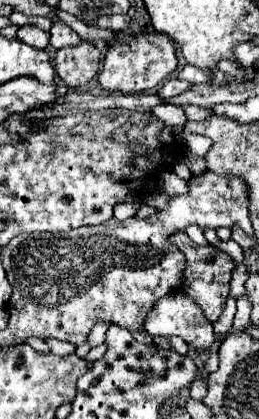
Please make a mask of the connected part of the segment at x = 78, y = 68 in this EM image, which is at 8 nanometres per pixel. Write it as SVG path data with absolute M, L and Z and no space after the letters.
M81 42L77 46L61 48L55 54L53 64L57 76L63 78L69 88L81 88L97 76L101 58L103 52L93 42Z

